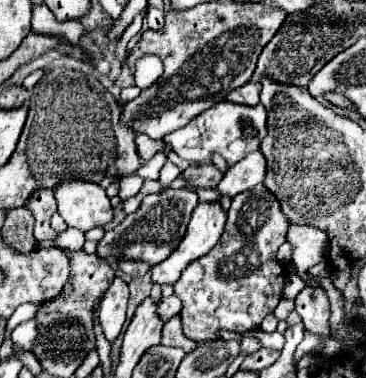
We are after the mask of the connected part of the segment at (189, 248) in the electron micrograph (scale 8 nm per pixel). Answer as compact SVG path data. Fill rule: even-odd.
M200 201L192 213L186 235L178 249L166 261L152 267L152 281L160 285L174 283L190 261L206 255L218 243L226 217L228 215L220 201Z

